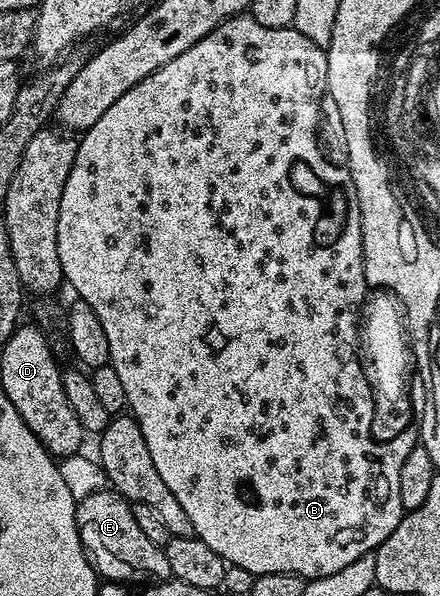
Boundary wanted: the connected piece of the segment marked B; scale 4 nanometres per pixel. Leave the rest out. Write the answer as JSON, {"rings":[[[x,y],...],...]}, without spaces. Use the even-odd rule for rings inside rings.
{"rings":[[[236,16],[226,18],[221,25],[213,28],[193,48],[185,48],[181,56],[173,56],[169,64],[157,68],[145,80],[138,82],[97,124],[93,124],[88,130],[82,131],[78,139],[79,147],[77,156],[73,160],[73,168],[69,172],[69,180],[65,180],[65,188],[61,192],[61,208],[59,209],[59,219],[57,220],[57,256],[61,260],[61,272],[66,285],[72,286],[76,290],[78,301],[89,304],[93,312],[97,312],[97,320],[101,320],[101,328],[105,328],[105,340],[109,340],[109,356],[111,365],[121,379],[121,385],[125,388],[127,405],[130,413],[135,419],[135,423],[141,428],[141,436],[145,436],[145,444],[149,444],[149,456],[153,456],[153,465],[156,466],[161,480],[165,480],[165,488],[177,496],[177,504],[185,508],[189,515],[189,520],[193,520],[195,529],[194,537],[205,540],[217,556],[221,556],[223,561],[245,568],[245,572],[250,574],[264,574],[265,572],[285,572],[286,574],[296,574],[305,580],[319,577],[331,576],[347,564],[352,564],[358,557],[365,556],[379,549],[380,544],[391,535],[393,528],[403,519],[405,513],[401,504],[401,462],[405,456],[420,441],[418,429],[407,429],[396,439],[388,442],[376,442],[370,432],[373,424],[374,394],[370,390],[365,372],[362,370],[360,362],[360,317],[364,305],[364,299],[369,294],[365,268],[363,267],[363,237],[361,236],[361,220],[359,219],[359,206],[355,202],[355,185],[351,179],[351,174],[346,165],[334,166],[329,159],[323,155],[323,150],[319,147],[319,138],[315,135],[315,129],[319,126],[319,109],[325,106],[325,95],[327,94],[327,55],[324,47],[313,44],[301,32],[294,28],[278,30],[277,28],[261,28],[257,20],[250,16]]]}

